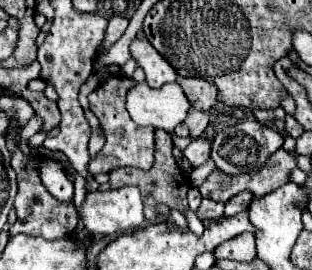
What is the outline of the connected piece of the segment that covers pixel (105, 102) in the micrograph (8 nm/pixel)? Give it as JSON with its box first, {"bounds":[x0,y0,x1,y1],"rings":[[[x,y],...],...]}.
{"bounds":[89,75,155,175],"rings":[[[117,75],[105,83],[101,83],[91,95],[89,95],[89,107],[91,111],[97,115],[103,133],[105,133],[105,145],[103,149],[97,153],[97,157],[89,163],[89,173],[97,175],[97,173],[109,173],[111,169],[117,167],[139,167],[139,169],[151,169],[153,167],[153,153],[155,153],[155,143],[153,143],[153,135],[155,129],[153,127],[139,127],[137,123],[133,123],[127,115],[125,109],[125,93],[131,87],[131,79]]]}

